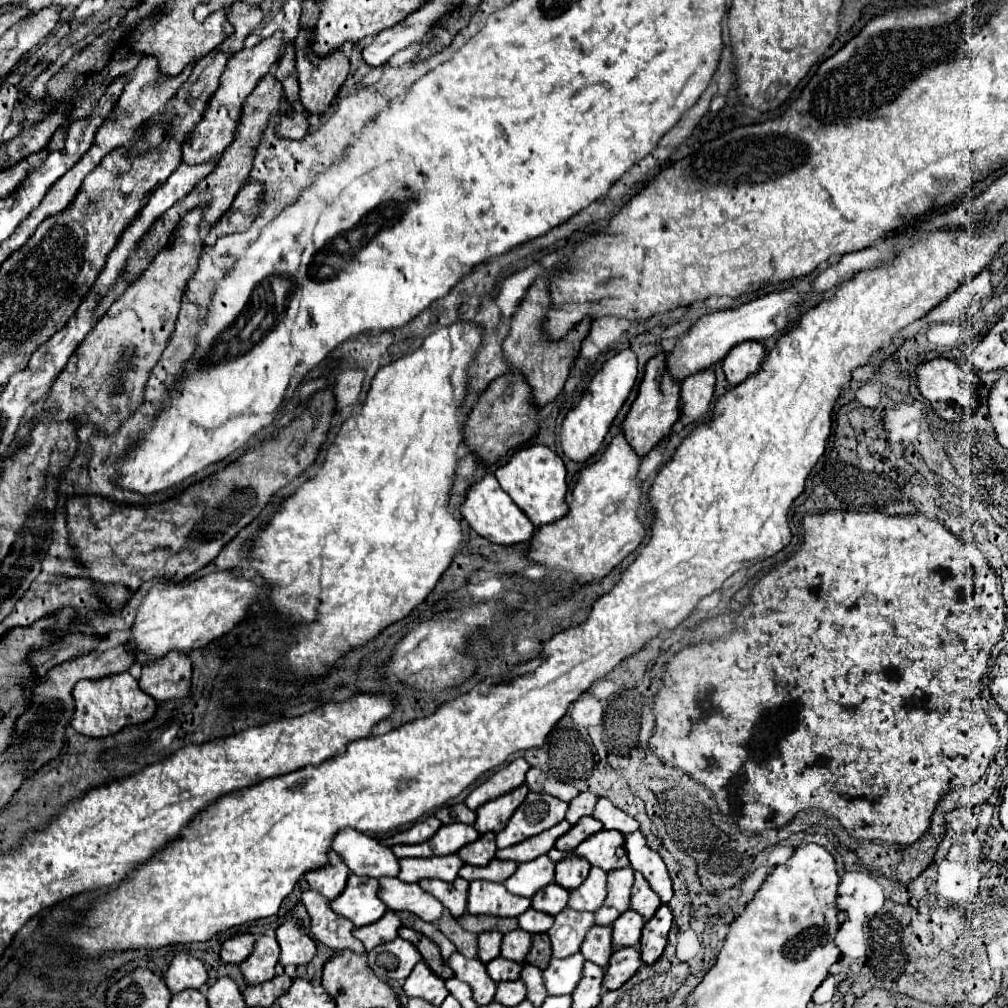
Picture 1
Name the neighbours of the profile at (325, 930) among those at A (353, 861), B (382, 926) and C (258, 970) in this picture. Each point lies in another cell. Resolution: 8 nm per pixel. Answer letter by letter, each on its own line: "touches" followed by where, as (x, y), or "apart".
A: apart
B: touches (358, 939)
C: apart

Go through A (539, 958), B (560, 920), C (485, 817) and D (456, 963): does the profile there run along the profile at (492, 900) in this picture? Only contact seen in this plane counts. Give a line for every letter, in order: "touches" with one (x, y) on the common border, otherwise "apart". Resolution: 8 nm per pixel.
A: apart
B: apart
C: apart
D: apart

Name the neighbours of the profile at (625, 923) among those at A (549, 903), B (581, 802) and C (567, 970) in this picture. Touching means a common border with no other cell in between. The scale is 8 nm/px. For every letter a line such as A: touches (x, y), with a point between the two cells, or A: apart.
A: apart
B: apart
C: apart

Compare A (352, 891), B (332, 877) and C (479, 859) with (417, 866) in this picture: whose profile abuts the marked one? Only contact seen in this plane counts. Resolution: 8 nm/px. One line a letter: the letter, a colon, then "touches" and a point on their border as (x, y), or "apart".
A: apart
B: apart
C: touches (460, 858)

